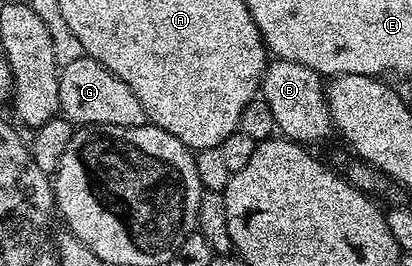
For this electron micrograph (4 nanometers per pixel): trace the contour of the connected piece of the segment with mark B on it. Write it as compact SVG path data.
M278 58L269 62L264 70L264 78L260 81L259 94L266 101L266 105L270 105L277 132L283 138L301 145L312 145L308 143L320 143L328 134L333 134L332 118L324 96L325 86L325 80L319 73L314 69L306 69L306 65Z

